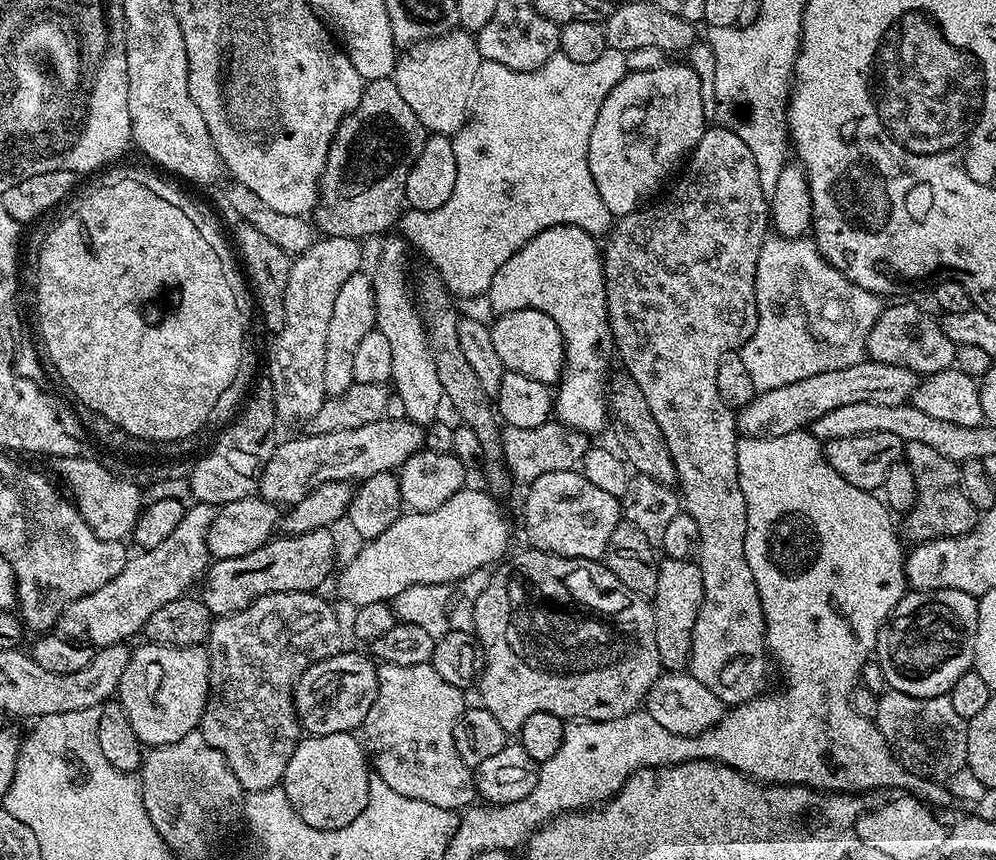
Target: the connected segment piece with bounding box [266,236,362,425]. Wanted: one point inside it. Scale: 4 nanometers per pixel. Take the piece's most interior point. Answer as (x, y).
(296, 362)

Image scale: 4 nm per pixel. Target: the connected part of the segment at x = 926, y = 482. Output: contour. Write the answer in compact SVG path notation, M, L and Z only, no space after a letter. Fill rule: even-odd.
M923 442L905 443L903 459L910 466L916 483L916 501L903 517L903 535L908 535L912 542L937 540L943 536L965 536L976 525L978 509L960 488L960 464L938 454L938 450L925 446Z

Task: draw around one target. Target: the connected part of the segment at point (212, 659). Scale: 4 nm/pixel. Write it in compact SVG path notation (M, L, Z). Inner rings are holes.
M275 592L213 623L206 645L208 701L198 730L202 738L226 758L245 793L274 788L283 781L286 762L290 762L290 754L294 754L302 739L294 699L296 681L310 665L337 656L341 650L340 620L335 610L316 592Z

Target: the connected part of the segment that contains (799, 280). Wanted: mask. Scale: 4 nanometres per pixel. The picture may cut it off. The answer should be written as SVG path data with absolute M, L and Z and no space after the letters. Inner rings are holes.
M772 238L765 239L758 254L756 263L756 313L758 314L758 326L754 334L744 343L744 347L739 349L738 355L742 362L751 365L753 363L752 351L755 348L768 348L768 368L749 367L750 378L757 391L766 389L777 389L778 386L789 385L790 382L802 381L804 378L813 377L814 374L822 374L826 370L842 370L846 366L854 366L865 359L866 349L868 347L868 335L874 326L874 322L879 318L882 311L882 303L868 288L863 288L863 283L848 280L840 273L837 268L830 266L824 256L816 248L815 239L812 238Z

